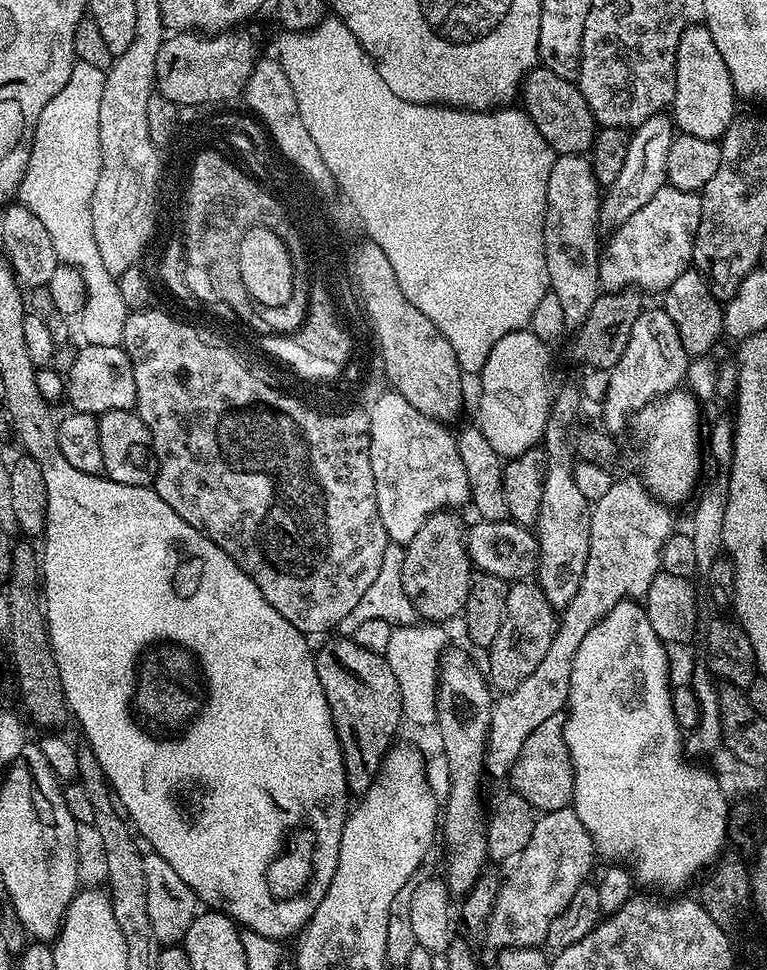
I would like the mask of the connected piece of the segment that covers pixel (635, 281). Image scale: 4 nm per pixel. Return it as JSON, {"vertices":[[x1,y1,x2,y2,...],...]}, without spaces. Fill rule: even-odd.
{"vertices":[[672,185,661,187,646,206,632,214,620,227,611,231,609,242,605,243,600,259,600,283,609,291,627,288,640,290,667,290,674,280,689,271,692,264,693,242,701,221,701,200,697,193,680,191]]}

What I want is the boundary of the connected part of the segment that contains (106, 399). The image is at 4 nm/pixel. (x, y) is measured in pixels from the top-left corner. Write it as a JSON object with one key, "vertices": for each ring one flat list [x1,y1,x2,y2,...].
{"vertices":[[84,344,76,353,74,366,66,373,66,400,75,411,93,414,135,409,134,370,123,347]]}

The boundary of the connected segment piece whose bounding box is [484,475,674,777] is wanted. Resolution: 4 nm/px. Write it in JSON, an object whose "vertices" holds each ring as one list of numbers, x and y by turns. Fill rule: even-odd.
{"vertices":[[637,476,614,481,597,500,594,500,591,505,590,554,586,554,586,570,582,570,582,582,578,582,578,592,559,613,556,633,550,642,550,650,546,650,546,658,542,658,542,662,534,666,534,674,530,674,526,682,522,682,514,690,495,697,488,727,488,744,484,748,488,776,507,777,518,758,518,750,522,750,522,742,526,742,526,738,530,738,530,733,541,722,546,722,546,718,550,718,555,712,565,711,570,688,570,666,582,638,606,613,614,610,618,602,629,598,643,598,646,590,650,590,650,582,654,582,657,572,661,571,660,551,674,533,672,512,668,509,671,507,653,495,647,483]]}

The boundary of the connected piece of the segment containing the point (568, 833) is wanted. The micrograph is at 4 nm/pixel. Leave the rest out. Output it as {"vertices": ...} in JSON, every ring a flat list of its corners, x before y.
{"vertices":[[572,807,543,813,535,821,530,842,511,865,512,873,497,887,496,901,488,915,482,935,492,950,535,948,548,938,550,922,564,909,592,872,596,845]]}

